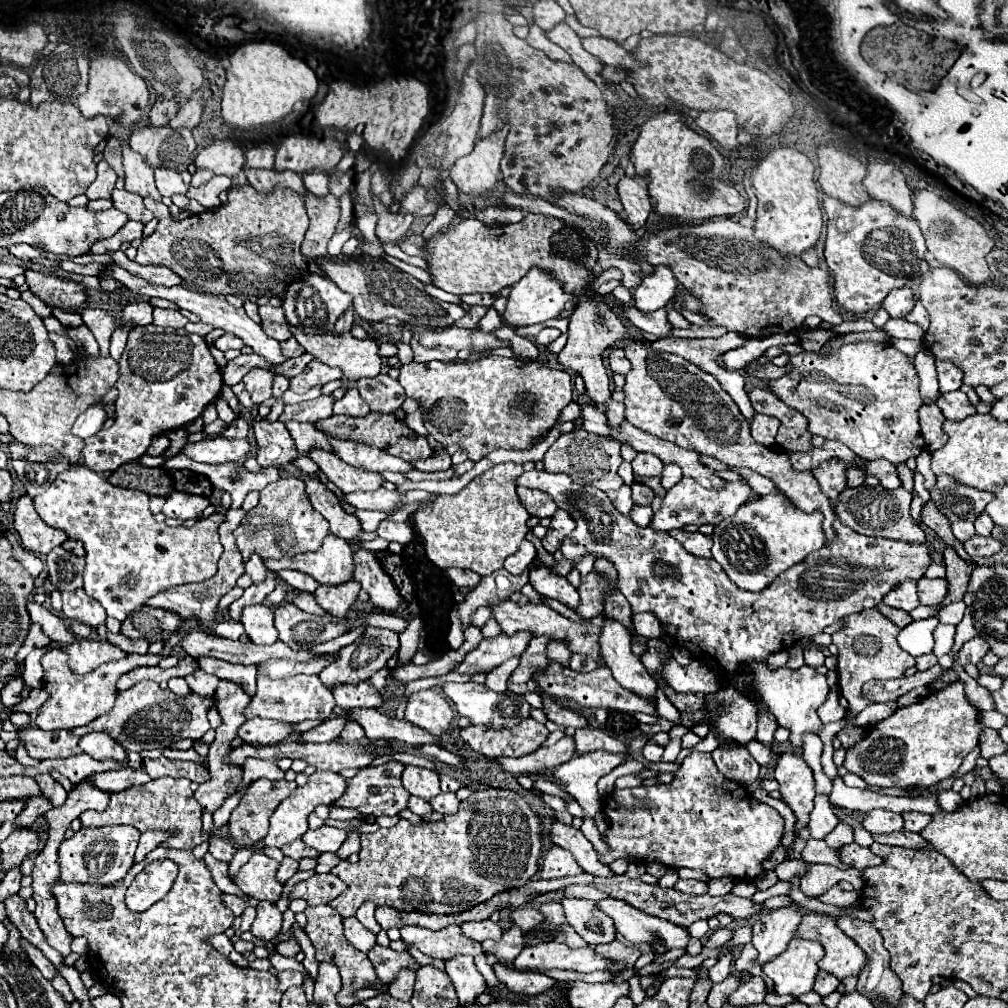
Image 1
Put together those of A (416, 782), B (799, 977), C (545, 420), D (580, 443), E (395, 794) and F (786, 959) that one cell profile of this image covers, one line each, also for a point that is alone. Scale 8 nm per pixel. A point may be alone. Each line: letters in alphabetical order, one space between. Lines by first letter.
A
B F
C
D
E

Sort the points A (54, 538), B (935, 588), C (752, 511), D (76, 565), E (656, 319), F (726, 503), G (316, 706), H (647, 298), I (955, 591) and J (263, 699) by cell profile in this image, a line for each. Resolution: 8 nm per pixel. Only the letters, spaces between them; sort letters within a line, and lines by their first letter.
A
B
C
D
E
F
G J
H
I

